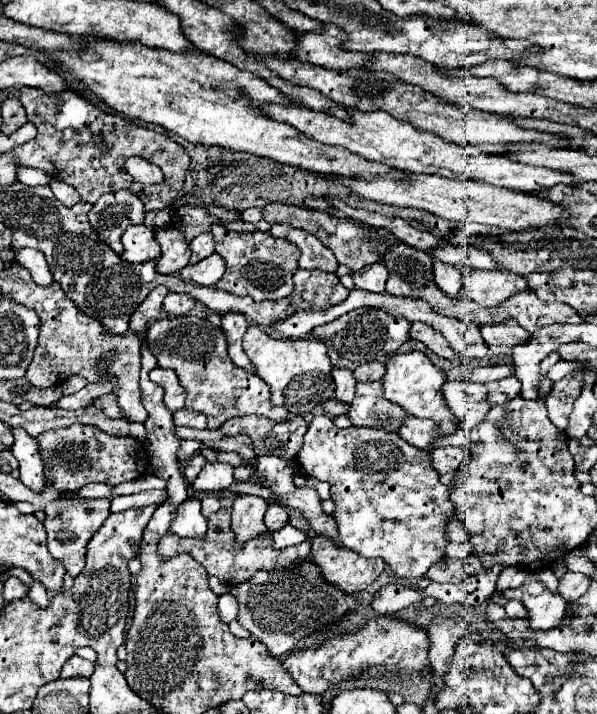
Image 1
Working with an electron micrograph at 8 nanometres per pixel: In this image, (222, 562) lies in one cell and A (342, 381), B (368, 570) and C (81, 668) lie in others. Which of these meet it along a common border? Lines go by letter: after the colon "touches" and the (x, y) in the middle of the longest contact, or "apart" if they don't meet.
A: apart
B: touches (310, 549)
C: apart

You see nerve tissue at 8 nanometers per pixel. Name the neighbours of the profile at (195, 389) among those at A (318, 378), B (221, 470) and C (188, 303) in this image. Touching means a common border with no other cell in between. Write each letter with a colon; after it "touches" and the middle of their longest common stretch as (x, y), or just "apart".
A: touches (270, 395)
B: apart
C: touches (179, 315)

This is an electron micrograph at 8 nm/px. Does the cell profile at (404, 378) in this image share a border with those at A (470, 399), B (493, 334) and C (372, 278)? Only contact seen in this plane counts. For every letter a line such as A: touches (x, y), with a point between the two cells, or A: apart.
A: touches (447, 402)
B: apart
C: apart

